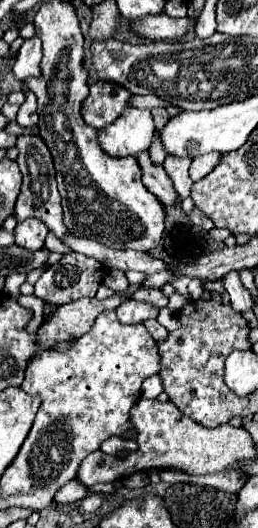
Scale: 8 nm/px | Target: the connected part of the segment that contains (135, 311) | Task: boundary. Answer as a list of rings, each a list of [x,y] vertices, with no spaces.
[[[122,301],[122,305],[118,305],[118,321],[128,325],[128,323],[142,323],[144,319],[156,317],[158,315],[158,307],[154,307],[152,303],[144,303],[144,301]]]

